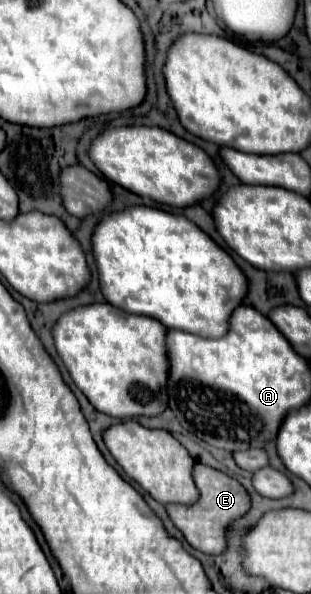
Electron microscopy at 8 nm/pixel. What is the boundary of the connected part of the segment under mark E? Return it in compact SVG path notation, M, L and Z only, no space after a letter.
M197 463L195 465L195 483L201 491L201 497L195 505L167 505L167 513L175 527L185 535L191 547L207 553L207 555L221 555L227 551L227 527L247 515L251 509L251 497L247 489L233 477Z

